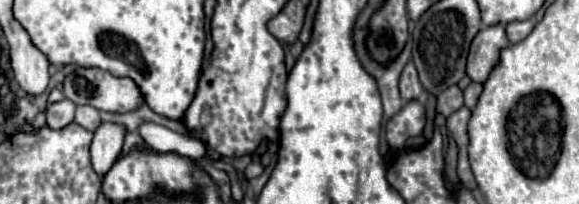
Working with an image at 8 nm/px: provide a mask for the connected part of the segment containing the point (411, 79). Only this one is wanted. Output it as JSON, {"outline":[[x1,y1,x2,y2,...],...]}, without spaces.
{"outline":[[409,62,405,72,401,74,401,92,403,92,403,98,405,100,413,100,415,98,415,88,419,88,417,84,417,70,413,68,413,64]]}

